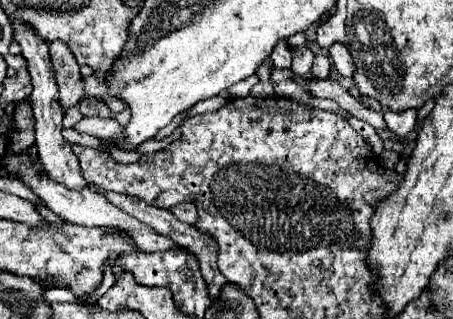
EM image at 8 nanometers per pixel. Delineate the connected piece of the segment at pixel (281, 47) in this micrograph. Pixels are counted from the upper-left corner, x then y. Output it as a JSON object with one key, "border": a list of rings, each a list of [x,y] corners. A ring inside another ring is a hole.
{"border":[[[281,40],[277,44],[277,48],[271,54],[271,60],[275,68],[291,68],[291,50],[287,46],[287,40]]]}

